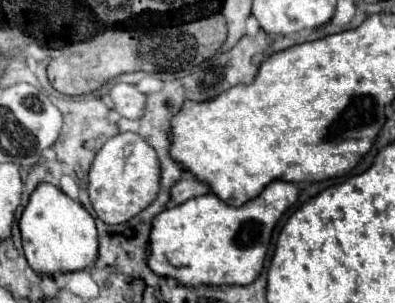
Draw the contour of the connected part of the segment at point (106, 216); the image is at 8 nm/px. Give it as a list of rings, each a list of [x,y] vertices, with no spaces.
[[[119,132],[109,138],[89,170],[89,196],[93,210],[105,224],[123,224],[145,210],[159,192],[161,162],[157,152],[135,132]]]

